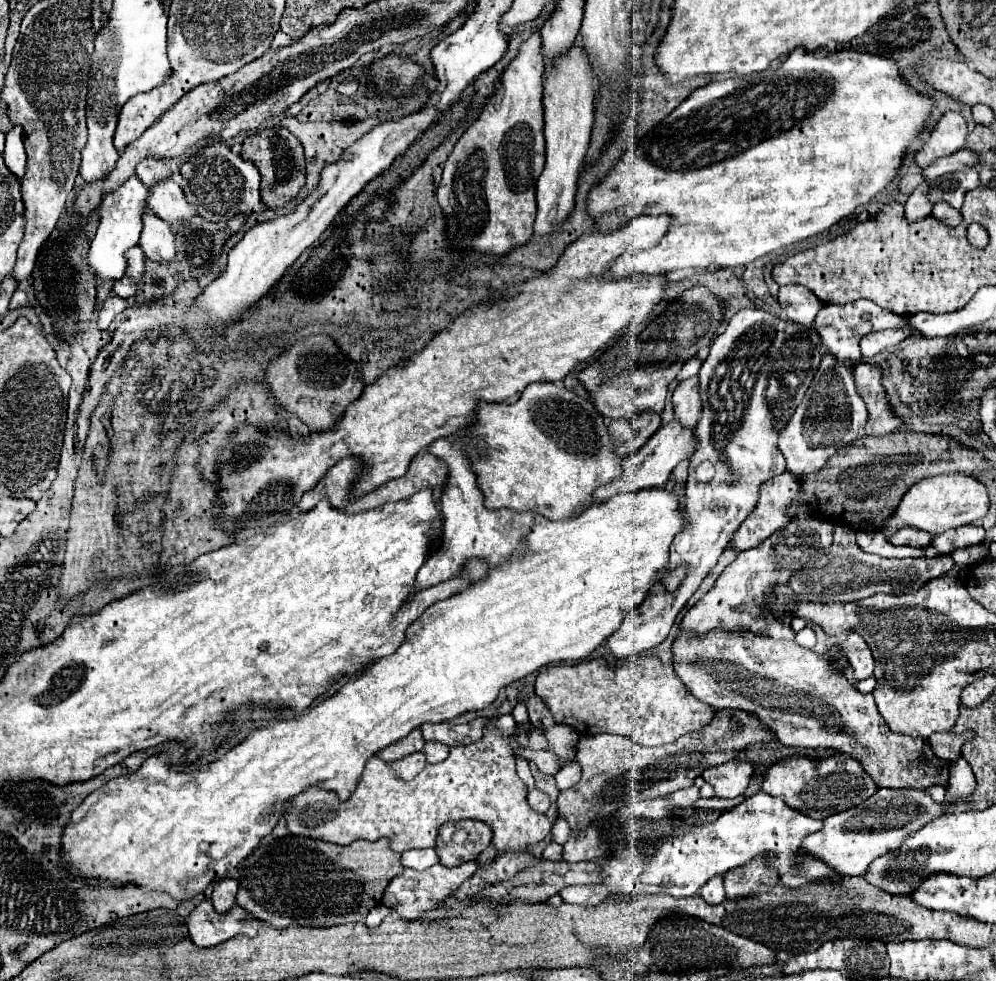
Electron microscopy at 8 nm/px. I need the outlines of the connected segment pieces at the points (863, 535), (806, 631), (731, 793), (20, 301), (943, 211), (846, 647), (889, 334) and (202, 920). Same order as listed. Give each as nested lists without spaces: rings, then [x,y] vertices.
[[[858,531],[856,539],[858,539],[858,545],[864,553],[884,553],[884,557],[896,557],[896,559],[924,555],[922,549],[892,545],[880,531]]]
[[[804,627],[800,633],[796,633],[796,641],[798,645],[806,647],[806,649],[814,649],[816,647],[816,635],[810,627]]]
[[[732,759],[718,767],[710,767],[702,773],[706,783],[716,789],[716,797],[736,797],[742,795],[750,783],[752,765],[740,759]]]
[[[16,289],[10,299],[10,309],[18,309],[18,307],[30,307],[30,297],[22,289]]]
[[[936,203],[930,215],[932,215],[936,221],[944,223],[946,227],[956,227],[956,223],[958,223],[958,221],[962,221],[960,211],[952,209],[952,207],[950,207],[950,205],[946,205],[946,203]]]
[[[846,633],[840,641],[840,649],[846,653],[848,663],[854,669],[854,679],[862,681],[872,675],[874,671],[874,659],[866,645],[866,641],[858,633]]]
[[[904,327],[904,329],[886,329],[886,331],[874,331],[868,333],[860,339],[860,349],[864,357],[872,357],[880,351],[886,351],[888,347],[900,343],[904,337],[916,333],[912,327]]]
[[[204,899],[186,919],[192,941],[198,947],[214,947],[234,935],[256,935],[260,923],[246,909],[236,907],[228,915],[218,915],[208,899]]]

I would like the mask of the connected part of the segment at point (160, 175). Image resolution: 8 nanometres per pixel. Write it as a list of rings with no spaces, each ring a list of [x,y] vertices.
[[[142,159],[136,167],[136,175],[138,175],[138,179],[142,179],[142,183],[146,187],[152,187],[154,183],[160,183],[160,179],[172,177],[172,171],[166,163],[162,163],[158,159]]]

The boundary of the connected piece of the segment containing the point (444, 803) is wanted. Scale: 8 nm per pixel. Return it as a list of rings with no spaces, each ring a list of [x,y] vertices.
[[[524,723],[518,727],[516,741],[502,737],[498,729],[490,729],[476,743],[452,747],[448,759],[444,759],[442,763],[434,763],[434,765],[428,763],[416,775],[414,781],[398,779],[398,775],[394,775],[394,767],[390,763],[374,757],[374,759],[370,759],[370,763],[366,763],[364,777],[358,781],[354,793],[346,801],[340,801],[338,795],[334,795],[334,791],[322,791],[320,787],[308,787],[306,791],[302,791],[294,799],[290,799],[290,803],[286,803],[286,813],[284,813],[286,825],[292,835],[322,839],[322,841],[336,843],[336,845],[350,845],[356,839],[376,841],[380,837],[388,837],[394,845],[394,851],[404,853],[408,849],[434,847],[436,833],[438,833],[440,825],[444,825],[446,821],[478,819],[492,827],[492,831],[494,831],[492,843],[496,849],[526,851],[528,845],[542,841],[550,833],[552,825],[546,819],[546,815],[532,811],[530,805],[526,803],[526,785],[518,779],[516,767],[514,767],[514,759],[516,759],[516,755],[512,751],[514,745],[522,745],[522,747],[530,747],[530,749],[546,749],[548,747],[542,731],[530,723]]]

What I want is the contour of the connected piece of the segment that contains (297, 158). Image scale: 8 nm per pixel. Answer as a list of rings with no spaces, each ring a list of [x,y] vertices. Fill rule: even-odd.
[[[278,127],[278,129],[264,129],[258,135],[248,137],[242,143],[242,153],[244,159],[250,159],[254,165],[258,165],[258,171],[262,175],[262,185],[260,185],[260,197],[262,203],[268,209],[276,209],[286,205],[288,201],[292,201],[300,189],[304,187],[304,179],[306,179],[306,171],[304,171],[304,151],[300,141],[286,129],[286,127]]]

